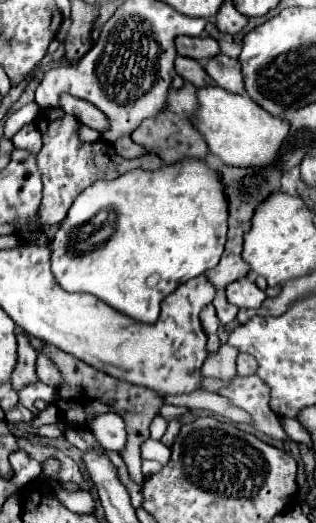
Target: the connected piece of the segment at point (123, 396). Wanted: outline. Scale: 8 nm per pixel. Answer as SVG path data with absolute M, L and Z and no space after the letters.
M43 344L41 354L49 356L53 360L53 364L57 366L57 370L63 376L63 384L57 388L57 400L55 406L61 412L61 420L67 426L73 428L87 428L89 420L93 420L95 416L103 414L103 412L115 412L125 420L125 428L127 428L127 442L125 448L121 450L121 458L127 464L129 476L133 482L137 482L139 486L145 482L145 476L141 474L141 454L139 454L139 446L143 440L149 438L149 424L151 420L159 414L159 408L165 404L163 396L159 396L157 392L151 392L149 388L141 388L141 386L133 386L129 382L117 380L101 370L95 370L93 366L61 352L59 348L51 346L51 344Z

